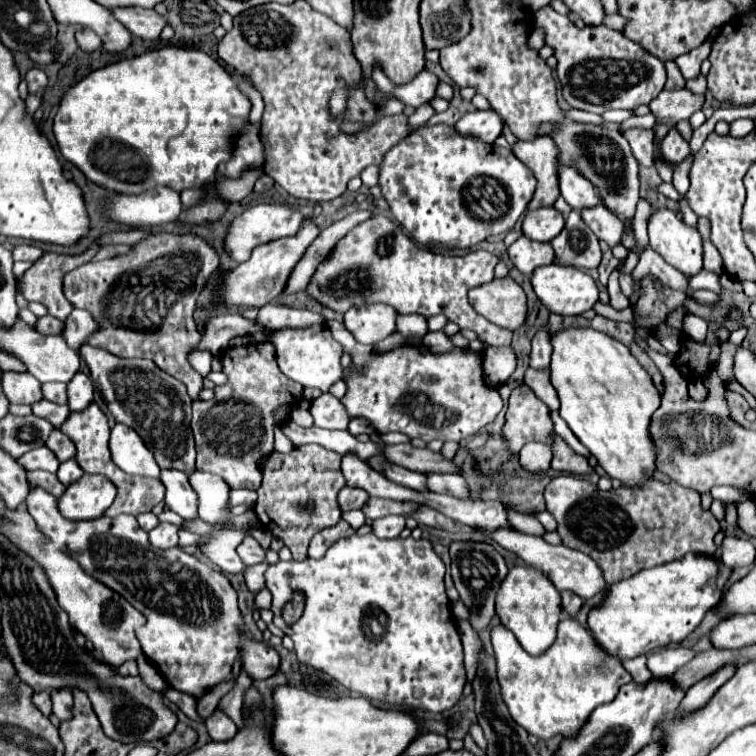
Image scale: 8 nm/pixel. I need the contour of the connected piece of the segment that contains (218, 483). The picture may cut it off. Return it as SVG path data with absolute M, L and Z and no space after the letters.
M193 472L189 476L189 482L199 496L199 518L201 520L215 524L231 516L231 512L227 510L229 486L223 482L223 478L209 474L209 472Z

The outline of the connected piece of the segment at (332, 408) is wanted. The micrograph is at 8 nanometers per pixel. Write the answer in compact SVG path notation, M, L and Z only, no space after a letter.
M321 394L317 400L311 402L309 408L315 426L319 428L337 428L337 430L345 430L349 424L349 414L347 410L343 410L343 404L339 398L335 398L333 394Z

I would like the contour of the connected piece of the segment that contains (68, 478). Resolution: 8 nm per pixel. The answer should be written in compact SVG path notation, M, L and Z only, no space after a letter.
M71 458L71 460L67 460L67 462L63 462L61 466L59 466L59 470L57 470L57 478L65 484L65 486L69 486L69 484L73 484L75 480L79 480L83 476L83 470L79 468L79 464Z

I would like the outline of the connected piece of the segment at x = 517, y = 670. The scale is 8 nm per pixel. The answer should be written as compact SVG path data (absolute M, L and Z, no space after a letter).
M565 618L559 622L555 646L543 654L543 658L531 658L521 646L515 634L503 624L491 628L491 642L497 662L497 680L501 686L501 698L507 704L511 718L537 738L565 736L571 738L587 722L589 714L605 702L611 702L619 686L629 682L629 672L613 658L603 654L595 646L593 636L577 620Z

